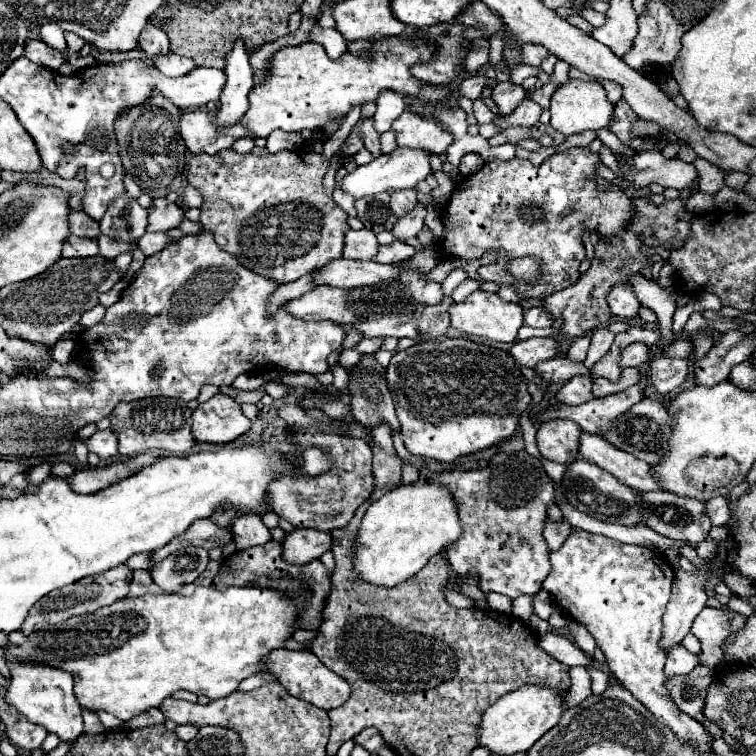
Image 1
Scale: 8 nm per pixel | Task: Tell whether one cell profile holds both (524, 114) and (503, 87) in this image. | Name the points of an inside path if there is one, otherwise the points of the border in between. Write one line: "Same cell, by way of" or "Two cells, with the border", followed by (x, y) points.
Two cells, with the border (490, 98), (494, 101), (495, 107), (498, 109), (498, 112), (502, 116), (507, 116), (510, 115), (522, 103), (522, 100), (528, 96)

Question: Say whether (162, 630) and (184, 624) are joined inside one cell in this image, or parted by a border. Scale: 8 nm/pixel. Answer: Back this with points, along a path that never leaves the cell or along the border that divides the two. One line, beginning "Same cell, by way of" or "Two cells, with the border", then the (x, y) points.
Same cell, by way of (173, 624)

